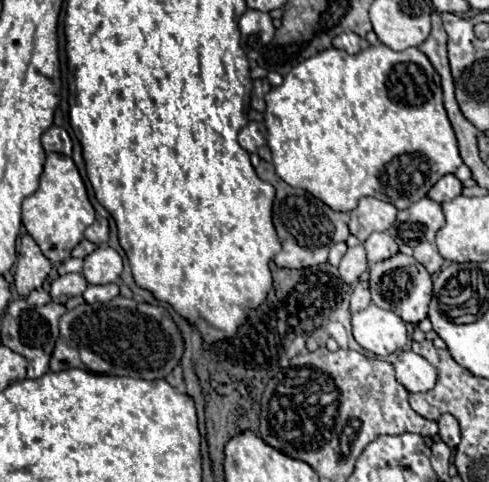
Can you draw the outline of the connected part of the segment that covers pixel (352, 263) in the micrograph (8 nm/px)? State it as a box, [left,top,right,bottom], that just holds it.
[339,244,369,284]

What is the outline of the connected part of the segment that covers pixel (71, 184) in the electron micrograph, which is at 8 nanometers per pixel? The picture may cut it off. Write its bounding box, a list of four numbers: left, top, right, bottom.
[23,154,95,264]

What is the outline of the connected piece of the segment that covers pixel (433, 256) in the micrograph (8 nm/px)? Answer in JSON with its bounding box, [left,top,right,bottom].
[413,242,445,274]

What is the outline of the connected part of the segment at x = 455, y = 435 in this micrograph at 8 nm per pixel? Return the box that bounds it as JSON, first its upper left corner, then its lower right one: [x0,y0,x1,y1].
[437,414,461,448]

